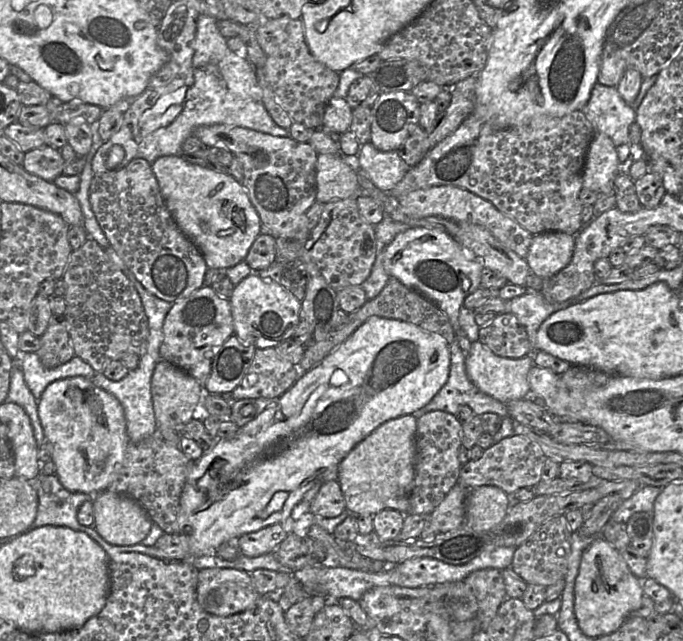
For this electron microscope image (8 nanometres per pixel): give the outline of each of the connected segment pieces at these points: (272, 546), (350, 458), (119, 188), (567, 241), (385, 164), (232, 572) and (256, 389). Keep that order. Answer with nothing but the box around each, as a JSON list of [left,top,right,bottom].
[[239,524,289,557],[337,415,417,516],[89,158,208,304],[525,231,575,278],[358,141,410,191],[196,568,261,617],[231,348,300,400]]

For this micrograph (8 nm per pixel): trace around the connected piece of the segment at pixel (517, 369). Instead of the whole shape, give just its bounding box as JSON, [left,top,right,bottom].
[465,340,533,404]

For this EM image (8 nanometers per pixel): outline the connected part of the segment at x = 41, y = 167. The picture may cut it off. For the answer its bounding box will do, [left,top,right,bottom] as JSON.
[22,145,65,181]

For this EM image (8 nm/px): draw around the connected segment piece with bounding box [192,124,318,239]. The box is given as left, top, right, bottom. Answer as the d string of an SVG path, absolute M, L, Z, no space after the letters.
M223 124L197 127L193 133L206 148L217 147L230 151L243 167L243 182L249 200L259 215L262 224L268 226L275 238L293 239L300 231L300 221L316 201L316 163L318 154L307 143L288 137L276 137L251 129Z

